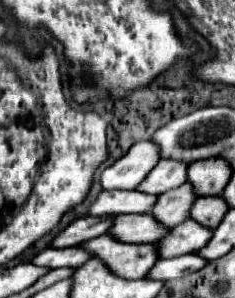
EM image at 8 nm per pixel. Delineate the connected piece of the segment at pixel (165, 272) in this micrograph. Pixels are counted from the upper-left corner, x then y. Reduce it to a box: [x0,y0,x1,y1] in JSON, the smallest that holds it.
[147,255,205,281]

